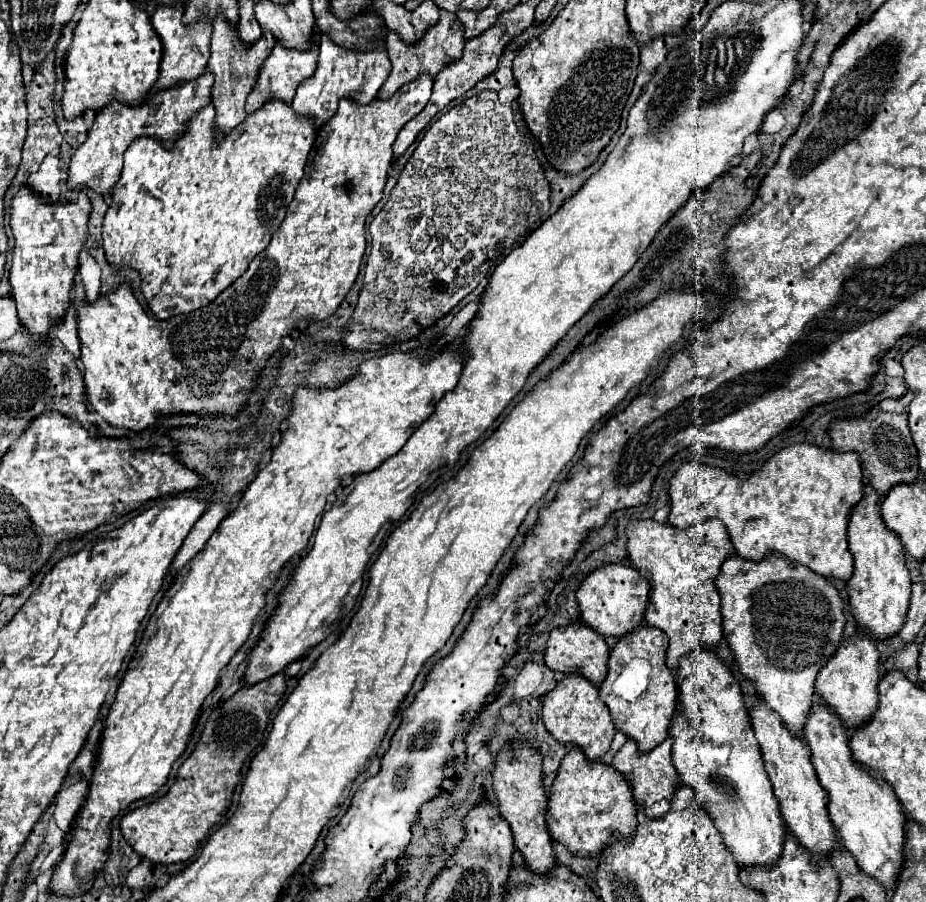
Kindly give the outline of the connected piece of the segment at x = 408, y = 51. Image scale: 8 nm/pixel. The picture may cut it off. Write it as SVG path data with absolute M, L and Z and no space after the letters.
M444 9L440 11L440 21L430 27L426 31L426 35L422 37L422 41L418 41L416 45L406 45L396 33L388 33L386 37L386 51L392 63L392 71L390 77L386 79L386 83L380 87L378 97L380 99L390 99L402 85L412 83L418 79L418 75L430 75L436 77L438 71L442 71L450 61L456 61L458 57L462 57L462 49L464 49L464 27L458 21L456 13L446 13Z

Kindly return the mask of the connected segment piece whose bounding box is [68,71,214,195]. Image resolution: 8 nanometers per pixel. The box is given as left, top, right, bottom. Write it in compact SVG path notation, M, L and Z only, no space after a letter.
M204 73L196 81L188 81L184 85L158 91L156 95L148 95L146 103L140 107L126 107L118 101L114 105L106 105L98 115L88 131L86 141L78 147L74 153L70 167L68 167L68 187L70 189L92 189L98 195L112 193L114 185L118 183L118 177L122 173L122 161L124 151L134 139L140 137L156 137L162 145L168 149L174 147L176 137L182 137L182 131L186 131L186 123L194 113L202 111L210 103L210 89L212 89L214 77L212 73Z

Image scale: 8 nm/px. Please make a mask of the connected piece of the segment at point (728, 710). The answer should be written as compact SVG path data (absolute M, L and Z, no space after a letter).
M698 651L682 657L676 684L678 707L670 737L674 739L672 763L680 779L694 789L698 805L712 817L740 869L774 867L782 855L786 823L766 775L740 685L714 651Z

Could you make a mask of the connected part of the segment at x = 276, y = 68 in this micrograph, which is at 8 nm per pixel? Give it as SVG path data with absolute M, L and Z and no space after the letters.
M318 31L314 35L314 45L308 51L296 51L296 49L284 49L282 45L276 45L270 53L270 57L264 61L258 81L252 89L252 93L248 95L246 101L246 113L254 113L254 109L262 107L266 101L272 99L280 99L284 103L292 103L294 99L294 89L298 89L298 85L302 81L306 81L306 77L310 77L310 73L314 73L316 69L316 59L318 59Z

